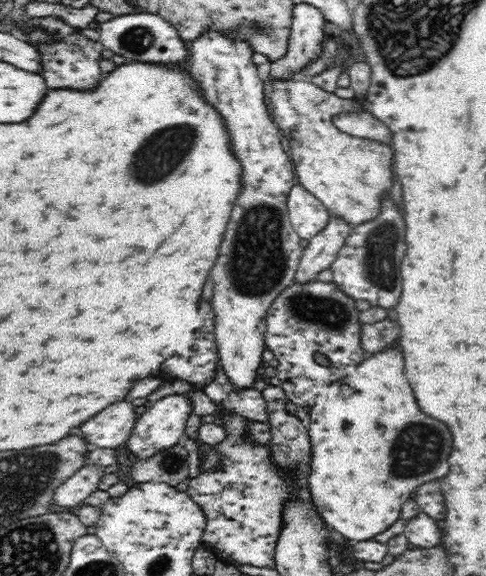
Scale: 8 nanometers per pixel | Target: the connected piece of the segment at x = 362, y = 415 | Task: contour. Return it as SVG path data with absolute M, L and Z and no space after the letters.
M387 348L384 351L370 354L355 368L345 368L345 373L346 378L343 378L343 385L351 386L353 394L349 398L345 398L345 400L325 400L319 394L315 406L311 408L311 422L309 422L309 427L307 427L309 441L311 441L311 460L309 461L311 466L309 466L308 472L307 494L313 503L315 512L319 512L318 516L320 519L335 528L351 544L353 542L375 539L378 534L387 530L400 519L403 502L411 498L411 492L415 492L417 486L421 486L423 482L429 482L429 480L443 478L449 472L449 464L445 464L445 462L447 462L447 458L451 454L451 432L447 432L445 424L439 424L439 422L427 418L419 410L419 406L415 402L415 396L411 392L411 386L407 382L407 376L405 376L401 352Z

